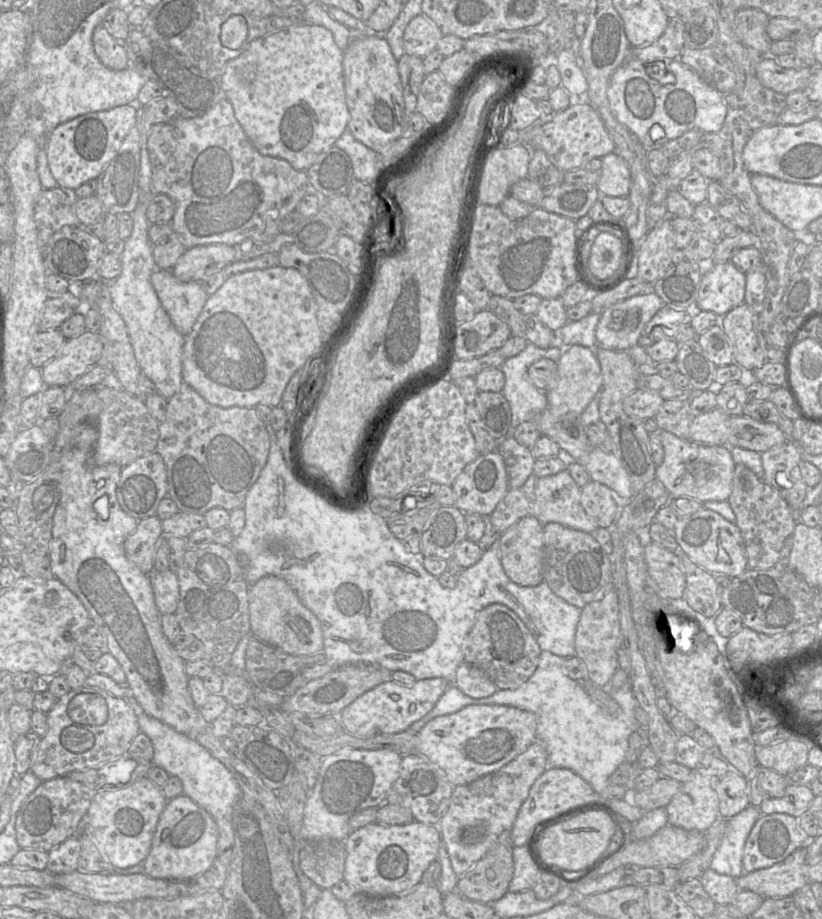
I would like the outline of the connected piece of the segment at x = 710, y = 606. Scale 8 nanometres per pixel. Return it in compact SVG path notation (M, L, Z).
M682 549L679 559L686 579L683 599L694 611L706 618L714 618L722 608L714 575L693 563Z

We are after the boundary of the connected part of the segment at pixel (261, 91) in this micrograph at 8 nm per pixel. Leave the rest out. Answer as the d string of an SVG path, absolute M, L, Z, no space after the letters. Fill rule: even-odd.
M299 23L253 40L238 57L226 63L218 81L223 97L232 104L235 117L253 146L265 156L288 161L296 170L306 171L317 157L334 146L336 140L348 129L350 113L344 88L343 51L335 43L332 32L323 26Z

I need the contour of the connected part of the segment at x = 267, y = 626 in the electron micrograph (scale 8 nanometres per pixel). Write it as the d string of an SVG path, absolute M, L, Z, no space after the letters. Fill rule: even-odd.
M269 575L251 584L248 603L250 632L259 640L294 656L323 652L323 634L319 620L283 578Z

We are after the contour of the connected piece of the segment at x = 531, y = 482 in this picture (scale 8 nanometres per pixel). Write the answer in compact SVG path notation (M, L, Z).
M564 469L557 474L537 478L532 473L522 490L526 496L535 503L535 517L545 525L550 522L556 522L563 526L576 530L592 533L598 528L596 522L585 512L581 505L581 488L571 477L569 471Z

